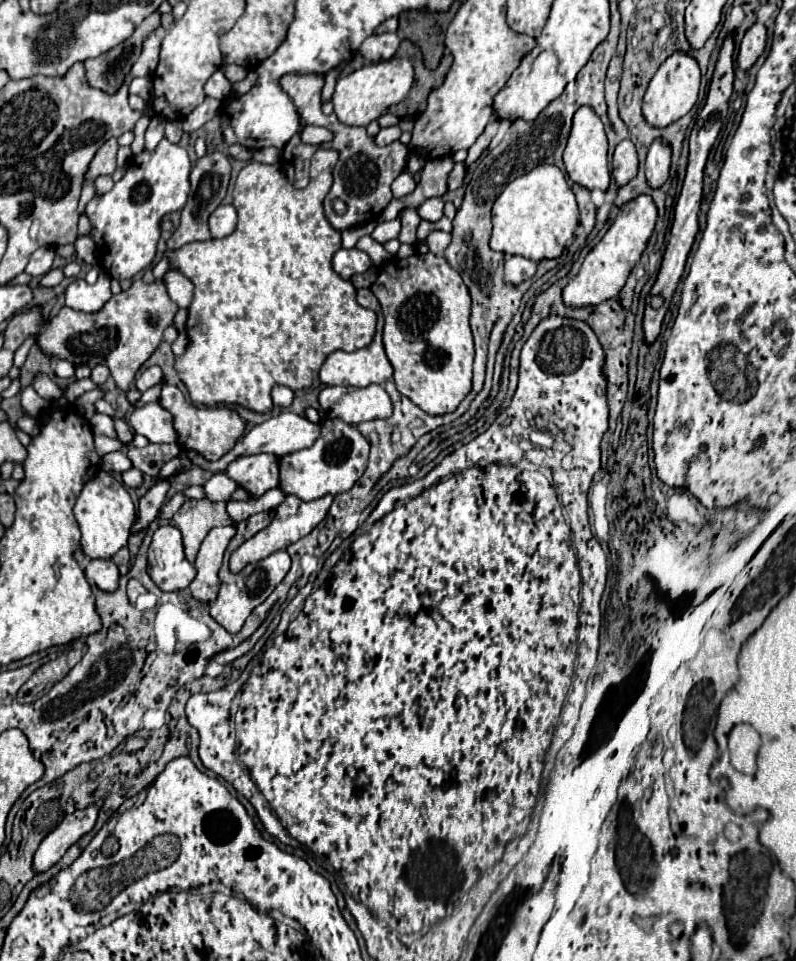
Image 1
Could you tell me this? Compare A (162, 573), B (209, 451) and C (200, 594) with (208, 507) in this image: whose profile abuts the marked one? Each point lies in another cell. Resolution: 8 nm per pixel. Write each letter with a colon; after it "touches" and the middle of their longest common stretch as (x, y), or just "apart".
A: touches (182, 542)
B: apart
C: touches (206, 536)

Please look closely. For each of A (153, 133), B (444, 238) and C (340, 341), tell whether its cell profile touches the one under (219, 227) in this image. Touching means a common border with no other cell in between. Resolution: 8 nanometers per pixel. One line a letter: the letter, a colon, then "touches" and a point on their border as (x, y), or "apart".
A: apart
B: apart
C: touches (234, 228)

